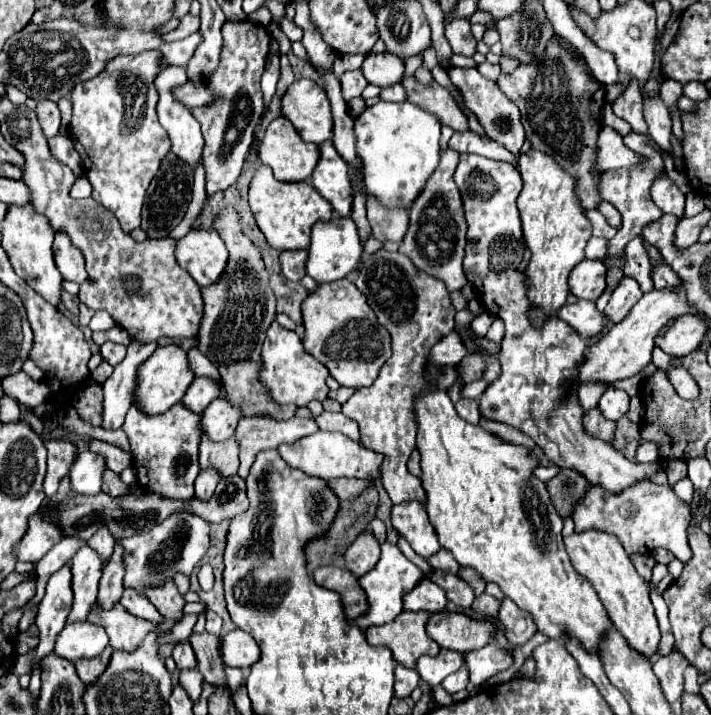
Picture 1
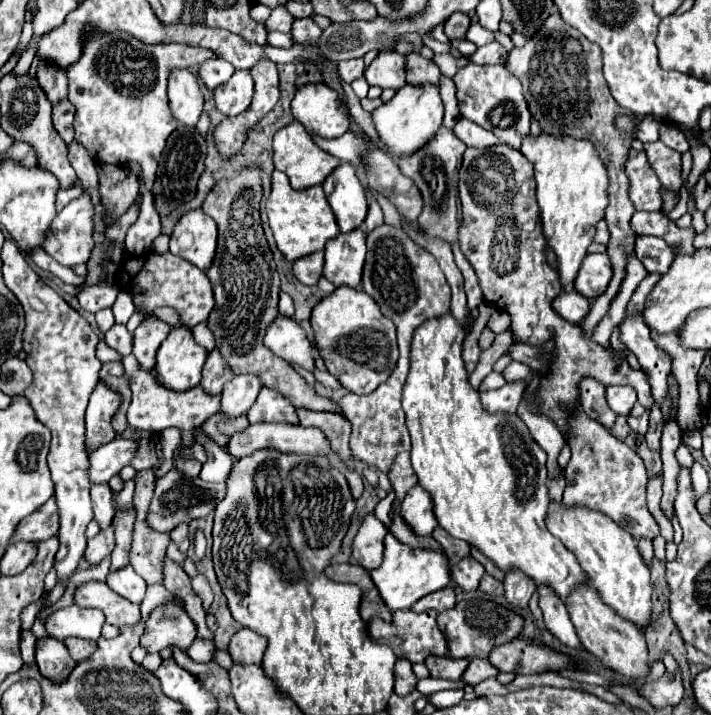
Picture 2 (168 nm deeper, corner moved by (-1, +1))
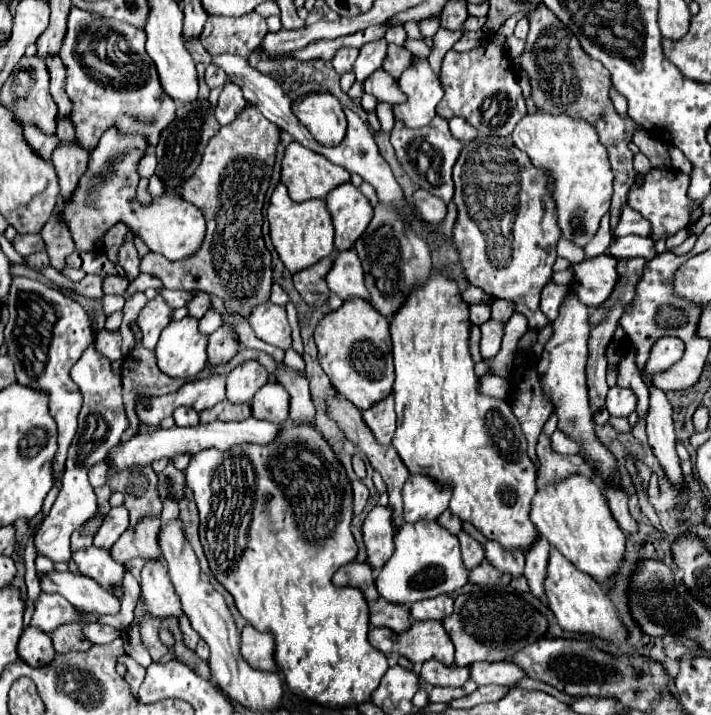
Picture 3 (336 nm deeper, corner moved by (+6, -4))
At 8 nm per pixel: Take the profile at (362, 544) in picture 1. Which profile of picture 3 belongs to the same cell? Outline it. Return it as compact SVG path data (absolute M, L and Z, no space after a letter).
M377 505L363 523L363 541L369 551L369 565L381 569L393 555L395 525L391 521L393 509L389 505Z

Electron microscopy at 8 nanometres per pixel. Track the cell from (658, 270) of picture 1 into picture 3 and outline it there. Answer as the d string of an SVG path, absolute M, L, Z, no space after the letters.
M627 235L627 237L615 237L615 241L609 247L609 255L621 259L621 257L645 257L653 259L655 253L655 243L649 237L639 237L639 235Z

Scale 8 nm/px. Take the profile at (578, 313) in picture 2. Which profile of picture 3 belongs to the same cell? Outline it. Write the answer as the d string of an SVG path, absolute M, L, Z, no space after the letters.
M553 281L543 287L543 291L541 291L541 311L549 317L549 321L557 319L557 311L559 311L561 299L565 297L565 291L567 291L567 287L557 285Z

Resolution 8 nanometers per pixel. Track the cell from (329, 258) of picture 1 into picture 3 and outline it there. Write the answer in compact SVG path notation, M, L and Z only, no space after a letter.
M343 251L333 263L333 269L327 275L327 285L333 293L345 299L369 299L369 291L365 287L365 271L359 263L357 251Z

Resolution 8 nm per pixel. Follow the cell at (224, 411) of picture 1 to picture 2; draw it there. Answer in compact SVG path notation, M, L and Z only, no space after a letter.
M252 374L236 376L232 382L228 382L222 390L222 408L220 412L226 418L238 418L250 410L250 406L256 402L258 392L262 390L260 380L252 378Z

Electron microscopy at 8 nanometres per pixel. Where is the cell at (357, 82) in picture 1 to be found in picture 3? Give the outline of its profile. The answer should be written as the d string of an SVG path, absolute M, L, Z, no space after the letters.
M341 47L341 49L337 49L337 53L335 53L331 63L333 63L337 73L347 73L347 71L353 69L353 63L355 63L357 55L359 55L359 49L355 49L355 47Z

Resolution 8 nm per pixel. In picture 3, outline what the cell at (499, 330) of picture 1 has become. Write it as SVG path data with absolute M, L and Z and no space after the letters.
M491 319L485 325L481 325L481 353L485 359L491 359L501 349L501 339L505 333L505 323Z

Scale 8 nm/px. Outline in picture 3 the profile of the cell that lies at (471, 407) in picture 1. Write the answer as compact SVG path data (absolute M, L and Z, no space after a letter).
M495 299L493 301L493 317L495 319L509 319L513 313L513 305L509 305L507 299Z

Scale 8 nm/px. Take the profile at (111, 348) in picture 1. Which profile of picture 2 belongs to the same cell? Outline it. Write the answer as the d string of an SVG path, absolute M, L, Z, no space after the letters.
M114 324L106 334L104 334L104 342L114 348L116 352L120 352L122 356L128 356L132 352L132 334L126 330L126 326Z

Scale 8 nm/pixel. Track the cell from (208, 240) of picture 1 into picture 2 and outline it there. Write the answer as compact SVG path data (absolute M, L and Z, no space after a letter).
M202 208L186 212L174 226L170 238L170 252L198 266L202 272L212 266L216 256L218 228L212 218L208 218Z

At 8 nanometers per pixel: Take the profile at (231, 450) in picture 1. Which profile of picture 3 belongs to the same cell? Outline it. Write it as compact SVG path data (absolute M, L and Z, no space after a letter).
M221 401L217 403L215 407L211 409L205 409L199 413L201 421L207 423L207 421L213 421L213 419L225 419L225 421L239 421L239 419L247 419L251 415L251 405L247 403L241 403L241 405L235 405L231 401Z

